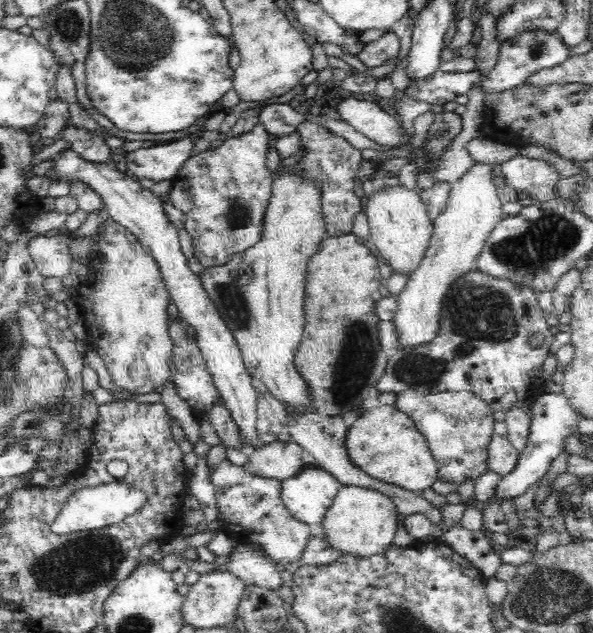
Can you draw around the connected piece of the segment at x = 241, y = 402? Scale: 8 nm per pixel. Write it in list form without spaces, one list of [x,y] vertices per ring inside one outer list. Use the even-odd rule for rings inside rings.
[[[65,149],[49,158],[51,168],[48,176],[54,180],[66,180],[81,183],[101,197],[107,214],[117,223],[125,226],[149,250],[158,262],[159,270],[164,278],[165,286],[172,301],[175,302],[185,324],[196,330],[196,339],[206,362],[206,369],[214,376],[220,390],[224,405],[231,411],[233,421],[237,423],[241,433],[247,437],[249,445],[260,448],[255,433],[257,392],[251,383],[250,374],[245,368],[242,354],[237,346],[231,329],[225,324],[213,299],[202,285],[202,280],[187,266],[187,259],[181,251],[178,231],[171,225],[169,217],[164,213],[162,201],[150,189],[139,185],[127,172],[121,172],[110,161],[109,163],[89,163],[73,150]]]

